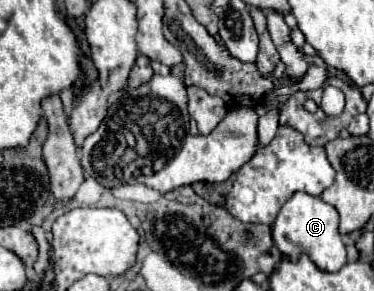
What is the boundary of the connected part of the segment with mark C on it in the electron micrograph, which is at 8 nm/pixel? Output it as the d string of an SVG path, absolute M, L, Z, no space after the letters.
M296 192L278 212L276 222L272 224L272 236L280 252L288 254L292 260L296 260L300 254L308 254L318 268L336 272L346 264L346 248L338 232L338 220L338 210L332 204L324 202L322 196Z

